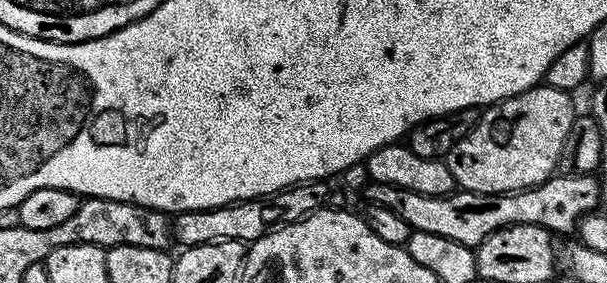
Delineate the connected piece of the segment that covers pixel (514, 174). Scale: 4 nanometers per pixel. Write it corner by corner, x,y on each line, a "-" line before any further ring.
539,85
537,87
529,87
528,90
519,95
502,99
499,103
489,104
479,114
477,125
444,157
444,161
452,173
455,184
463,191
475,191
476,193
484,193
485,195
502,195
505,191
527,191
529,187
538,187
544,180
555,174
556,168
559,166
562,150
564,149
564,141
568,137
568,129
572,129
572,121
576,117
576,110
574,111
573,105
570,104
570,99
571,96
567,92
561,91
560,89
552,89
545,85

